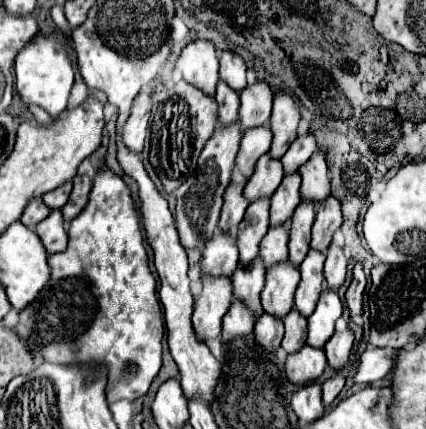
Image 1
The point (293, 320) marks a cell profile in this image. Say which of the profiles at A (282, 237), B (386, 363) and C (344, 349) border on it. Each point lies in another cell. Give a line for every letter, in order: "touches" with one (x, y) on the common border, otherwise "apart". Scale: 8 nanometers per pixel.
A: apart
B: apart
C: apart

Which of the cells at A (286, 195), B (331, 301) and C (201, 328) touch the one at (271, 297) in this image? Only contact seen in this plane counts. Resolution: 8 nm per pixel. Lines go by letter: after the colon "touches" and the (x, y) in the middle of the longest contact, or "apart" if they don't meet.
A: apart
B: apart
C: apart

